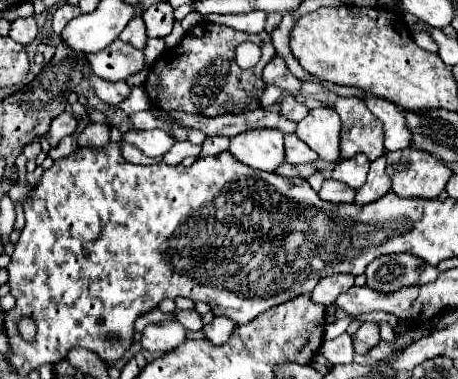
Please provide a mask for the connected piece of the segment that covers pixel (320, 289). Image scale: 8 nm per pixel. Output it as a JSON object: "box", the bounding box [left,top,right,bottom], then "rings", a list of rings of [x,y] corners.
{"box":[311,274,353,306],"rings":[[[333,274],[333,276],[321,278],[319,284],[313,288],[311,300],[315,304],[329,306],[337,300],[337,296],[341,292],[347,292],[351,286],[353,286],[353,276],[351,274]]]}

